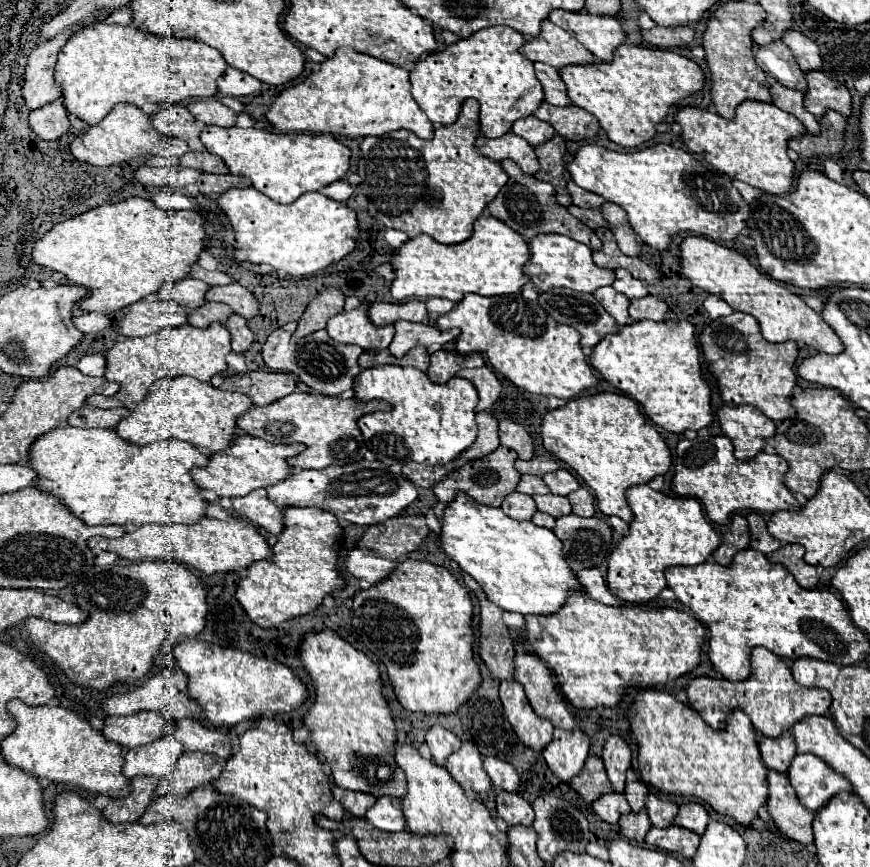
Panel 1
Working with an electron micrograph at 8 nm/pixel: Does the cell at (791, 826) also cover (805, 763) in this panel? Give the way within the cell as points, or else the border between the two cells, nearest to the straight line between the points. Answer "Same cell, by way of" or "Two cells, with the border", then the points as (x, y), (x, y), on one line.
Two cells, with the border (786, 775), (796, 791), (796, 796), (802, 803), (802, 806), (805, 806), (806, 810), (811, 810), (815, 813)

